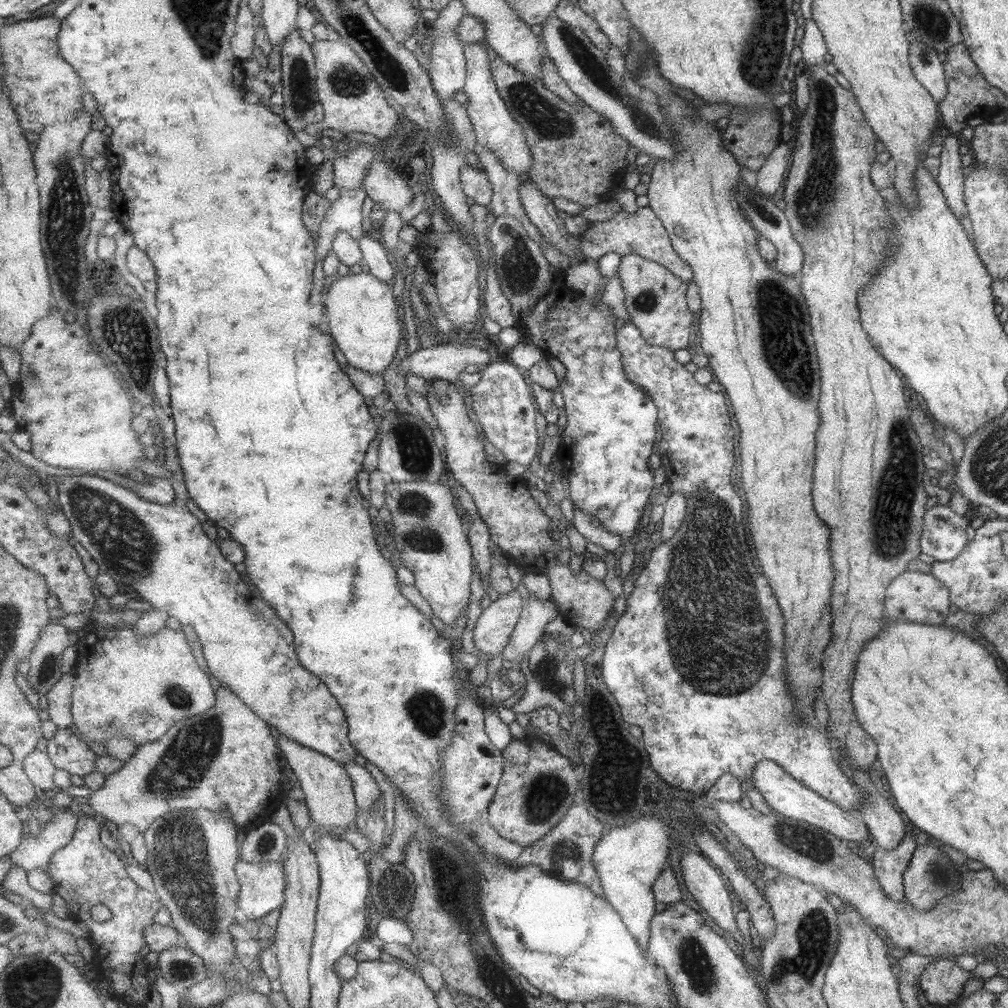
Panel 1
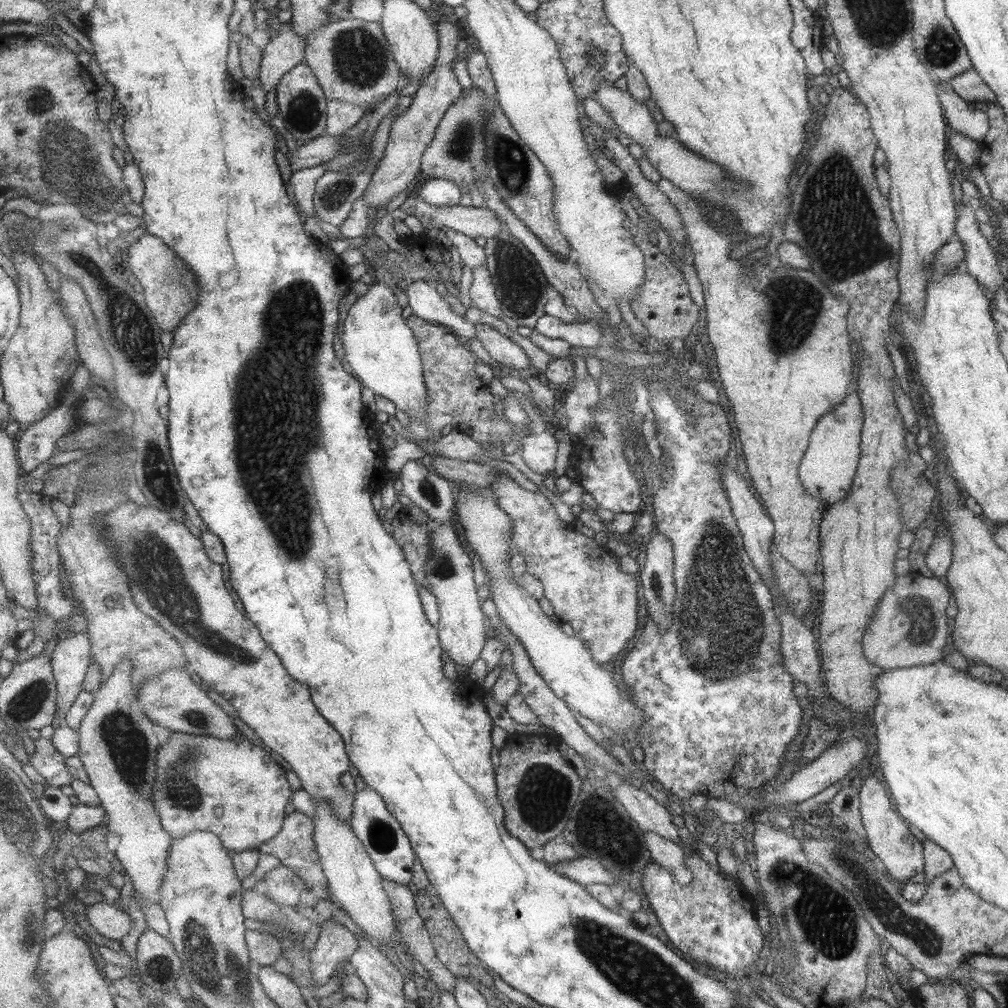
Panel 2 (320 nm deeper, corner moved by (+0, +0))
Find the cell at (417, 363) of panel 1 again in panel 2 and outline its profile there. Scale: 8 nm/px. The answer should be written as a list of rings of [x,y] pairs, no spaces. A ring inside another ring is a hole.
[[[477,323],[474,327],[475,339],[481,342],[484,350],[499,366],[506,365],[514,369],[529,368],[529,358],[515,342],[486,323]]]

